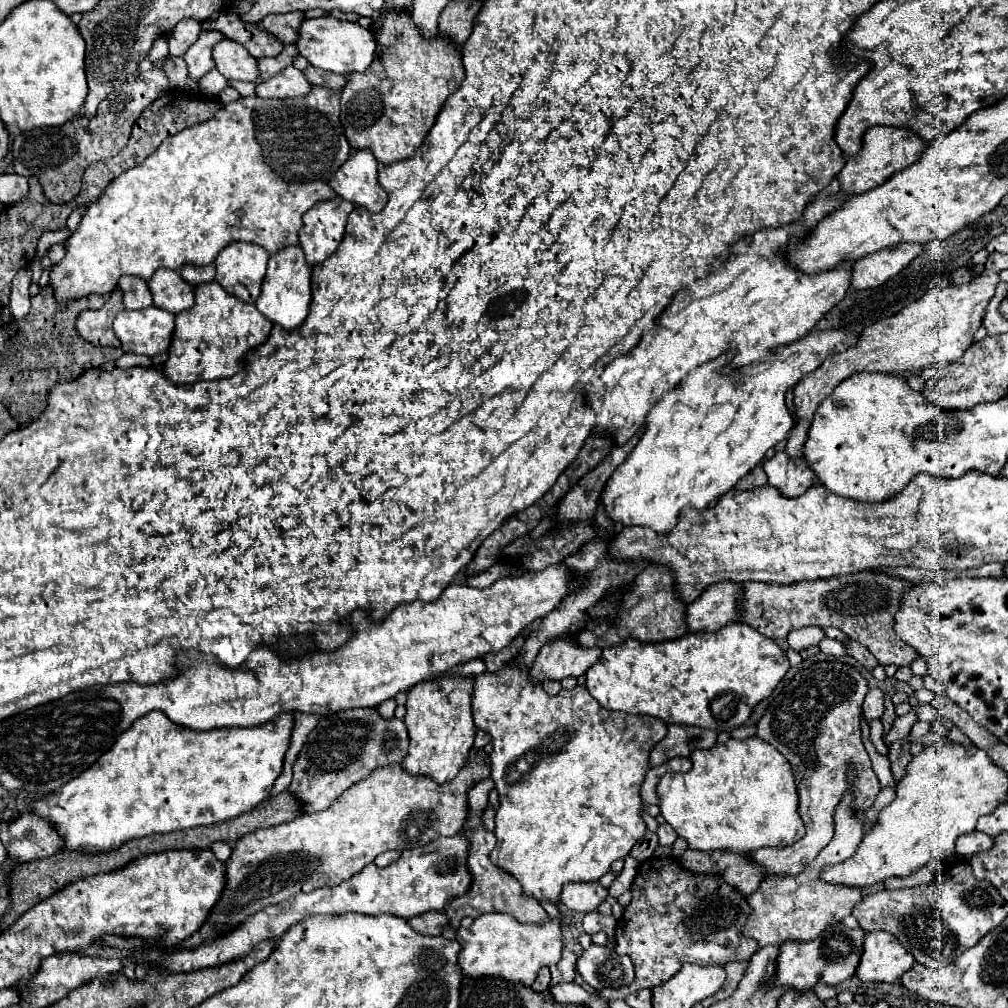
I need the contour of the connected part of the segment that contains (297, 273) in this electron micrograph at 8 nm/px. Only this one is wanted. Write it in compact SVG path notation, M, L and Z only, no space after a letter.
M288 246L284 250L278 250L276 254L270 256L268 272L262 282L262 292L260 292L258 300L254 302L256 308L270 322L284 326L286 330L300 326L304 322L304 318L308 316L308 306L312 300L310 278L312 278L312 268L308 268L308 262L306 262L300 246Z

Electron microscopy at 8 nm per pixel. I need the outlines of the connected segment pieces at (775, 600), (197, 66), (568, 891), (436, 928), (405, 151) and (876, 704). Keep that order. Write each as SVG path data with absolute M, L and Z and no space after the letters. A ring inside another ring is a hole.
M884 572L846 574L816 582L796 582L792 586L772 586L764 582L744 582L746 598L742 606L742 622L768 638L786 638L790 630L804 626L832 626L866 646L880 664L910 666L916 660L916 650L896 638L894 616L900 610L906 588L914 584Z
M204 30L200 34L200 38L188 48L188 52L184 54L184 60L188 66L188 78L192 82L198 84L202 80L202 76L206 76L214 68L212 46L216 42L220 42L222 38L226 38L226 36L218 30Z
M568 882L568 886L564 886L564 894L560 894L560 902L574 912L588 914L596 910L606 896L608 890L598 882Z
M428 912L428 914L422 914L418 918L412 918L410 924L420 930L422 934L432 934L432 936L438 936L442 934L444 928L450 926L450 918L444 914L444 912Z
M382 10L380 16L372 22L370 32L376 38L376 58L372 60L372 66L364 74L348 76L340 98L340 104L342 104L340 120L350 146L354 150L370 148L376 160L386 166L386 164L410 158L416 152L416 148L422 146L428 130L436 122L436 114L440 112L442 104L464 80L464 68L462 68L462 54L458 46L448 38L444 38L442 32L438 32L436 38L426 40L420 34L420 28L414 26L410 12L392 14L392 10ZM378 70L388 70L388 76L380 74Z
M870 688L864 702L862 702L862 712L864 712L864 720L872 722L872 720L880 720L884 714L884 692L880 688Z

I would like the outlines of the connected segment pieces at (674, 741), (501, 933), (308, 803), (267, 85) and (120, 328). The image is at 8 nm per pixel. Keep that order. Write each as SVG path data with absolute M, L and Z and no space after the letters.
M670 724L668 734L650 752L650 764L660 766L676 756L690 756L696 748L712 748L716 744L716 732L698 726Z
M502 912L482 914L470 928L458 930L458 942L462 944L458 964L462 966L464 976L472 978L502 976L532 986L542 966L552 966L562 958L562 926L556 918L548 918L548 922L542 924L526 924Z
M344 710L324 716L310 732L296 764L290 792L304 802L304 812L312 814L328 808L344 790L364 780L372 770L398 764L408 752L406 724L398 718L382 718L378 710Z
M288 66L280 74L258 84L256 96L260 96L260 98L290 98L290 96L302 96L308 90L310 90L310 84L308 84L306 76L300 70L296 70L294 66Z
M156 306L144 310L122 310L114 320L114 334L122 342L122 348L132 354L156 356L168 350L174 332L174 314L168 314Z

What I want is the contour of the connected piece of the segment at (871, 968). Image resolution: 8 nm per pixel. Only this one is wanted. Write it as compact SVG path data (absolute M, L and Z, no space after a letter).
M868 932L864 938L864 952L856 968L856 976L862 982L900 982L906 970L914 966L912 954L908 954L900 942L888 932Z

